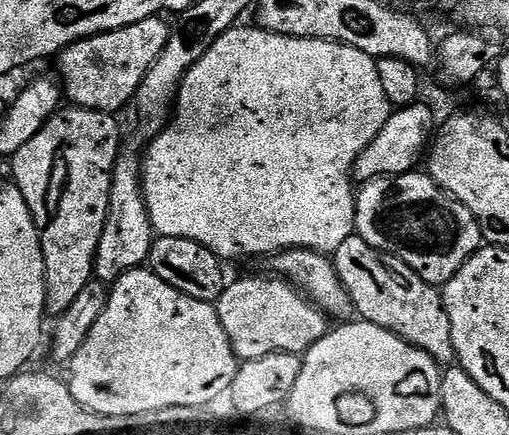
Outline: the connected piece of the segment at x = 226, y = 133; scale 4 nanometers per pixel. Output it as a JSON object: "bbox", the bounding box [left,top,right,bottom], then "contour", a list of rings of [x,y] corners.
{"bbox":[142,26,393,262],"contour":[[[236,26],[230,28],[225,34],[221,34],[217,38],[217,42],[213,42],[213,46],[209,46],[209,50],[205,54],[205,58],[201,58],[201,62],[197,62],[187,72],[187,77],[179,84],[179,94],[175,98],[173,105],[173,115],[170,117],[169,123],[164,127],[163,131],[154,137],[155,140],[148,146],[147,152],[142,157],[143,161],[143,197],[147,203],[149,210],[149,218],[151,225],[155,228],[156,237],[168,236],[169,238],[189,238],[193,242],[197,242],[201,246],[205,246],[215,256],[224,262],[230,260],[239,260],[242,256],[264,256],[270,258],[277,252],[287,252],[290,248],[308,248],[310,252],[322,252],[324,254],[334,254],[337,246],[341,246],[341,242],[345,242],[345,238],[349,238],[355,232],[355,197],[356,189],[351,189],[353,183],[353,173],[355,163],[358,161],[359,155],[366,150],[371,142],[377,138],[382,128],[393,113],[393,105],[389,102],[389,98],[385,98],[385,89],[381,86],[381,78],[377,74],[377,66],[375,65],[376,57],[365,54],[365,50],[357,50],[353,46],[345,46],[337,42],[329,42],[328,40],[310,40],[309,38],[293,38],[292,36],[282,36],[281,34],[273,34],[267,32],[258,26],[252,28],[243,28],[244,26]]]}

